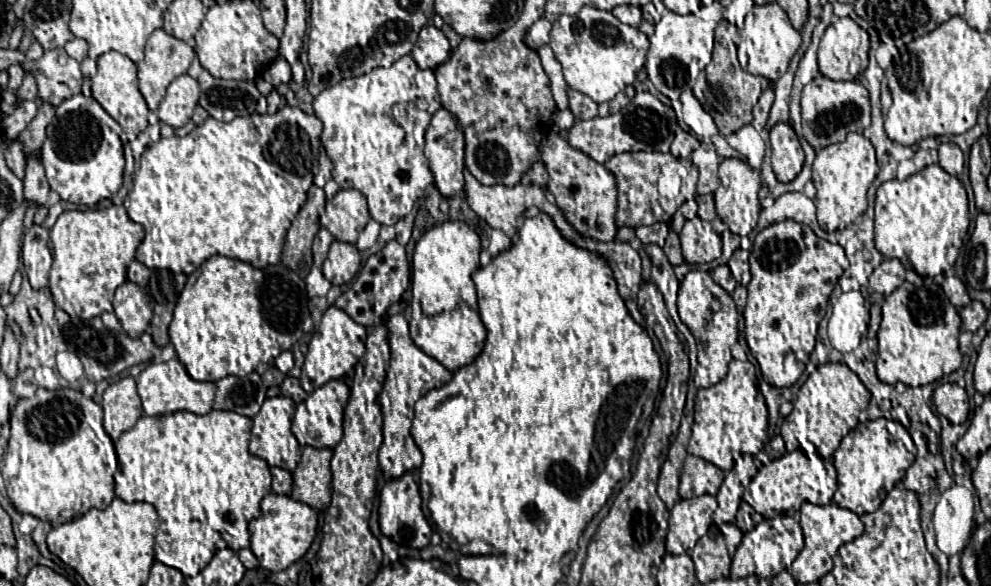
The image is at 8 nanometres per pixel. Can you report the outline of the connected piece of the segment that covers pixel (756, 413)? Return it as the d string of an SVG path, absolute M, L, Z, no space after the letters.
M733 359L729 363L729 371L727 371L725 379L721 379L713 387L699 389L697 401L695 401L694 423L687 451L695 457L701 457L701 459L717 465L721 471L729 473L739 457L757 455L763 449L763 445L767 443L767 439L769 439L769 435L767 435L767 405L765 405L765 399L759 391L759 385L757 385L757 371L755 371L753 363Z

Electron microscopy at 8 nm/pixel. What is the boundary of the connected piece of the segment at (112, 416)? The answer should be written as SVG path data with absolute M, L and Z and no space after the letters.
M123 377L117 383L109 385L103 393L103 411L105 411L105 431L113 441L121 433L129 431L137 419L143 415L141 399L137 395L137 385L133 377Z

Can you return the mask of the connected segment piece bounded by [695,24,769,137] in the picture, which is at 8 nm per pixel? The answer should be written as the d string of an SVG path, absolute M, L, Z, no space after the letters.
M724 24L717 26L714 40L713 62L705 69L703 77L695 85L695 89L699 89L699 91L695 91L695 97L701 101L703 109L713 117L719 131L727 137L727 135L735 133L737 129L741 129L743 125L753 121L751 109L757 103L763 89L769 85L769 81L765 77L755 79L753 75L742 70L737 58L737 47Z

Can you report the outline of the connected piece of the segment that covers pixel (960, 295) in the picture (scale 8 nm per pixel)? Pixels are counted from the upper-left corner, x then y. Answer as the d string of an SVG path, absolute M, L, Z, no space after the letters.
M956 276L946 277L943 290L955 307L963 307L963 305L971 302L970 297L967 296L965 284L961 283Z

